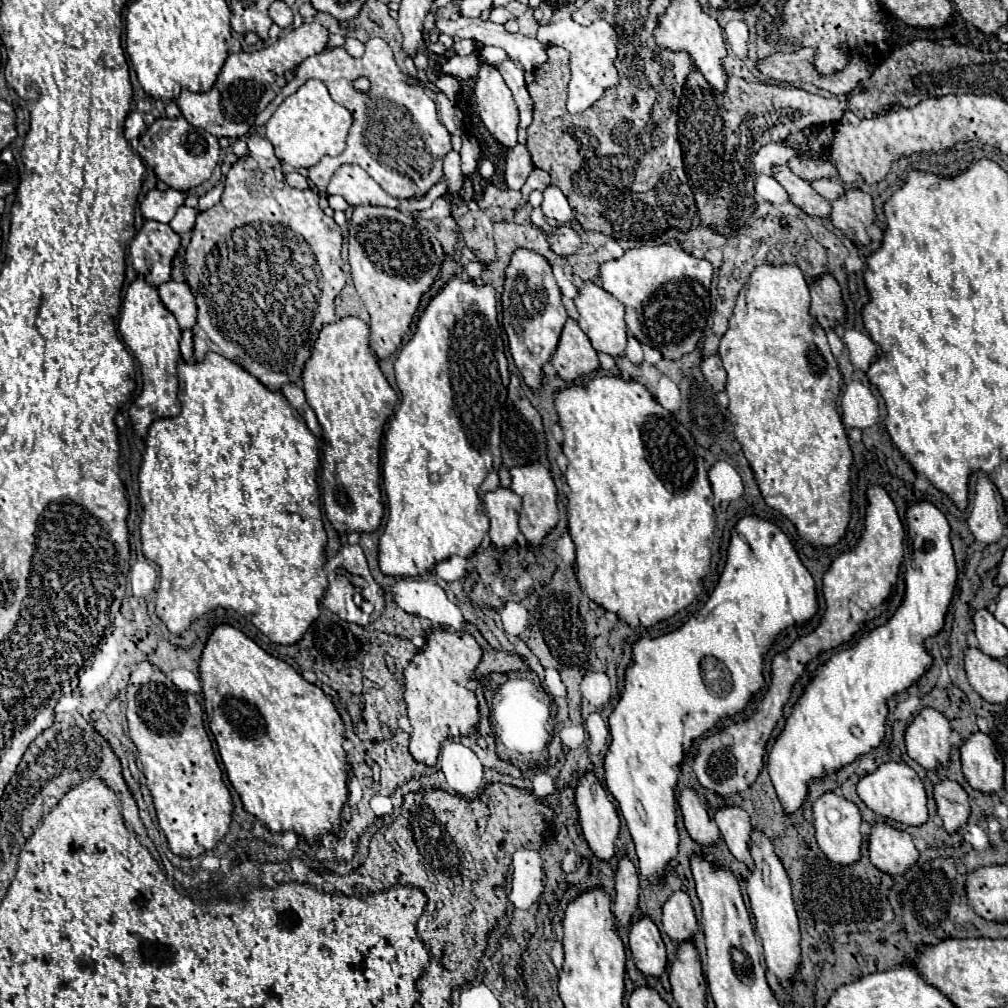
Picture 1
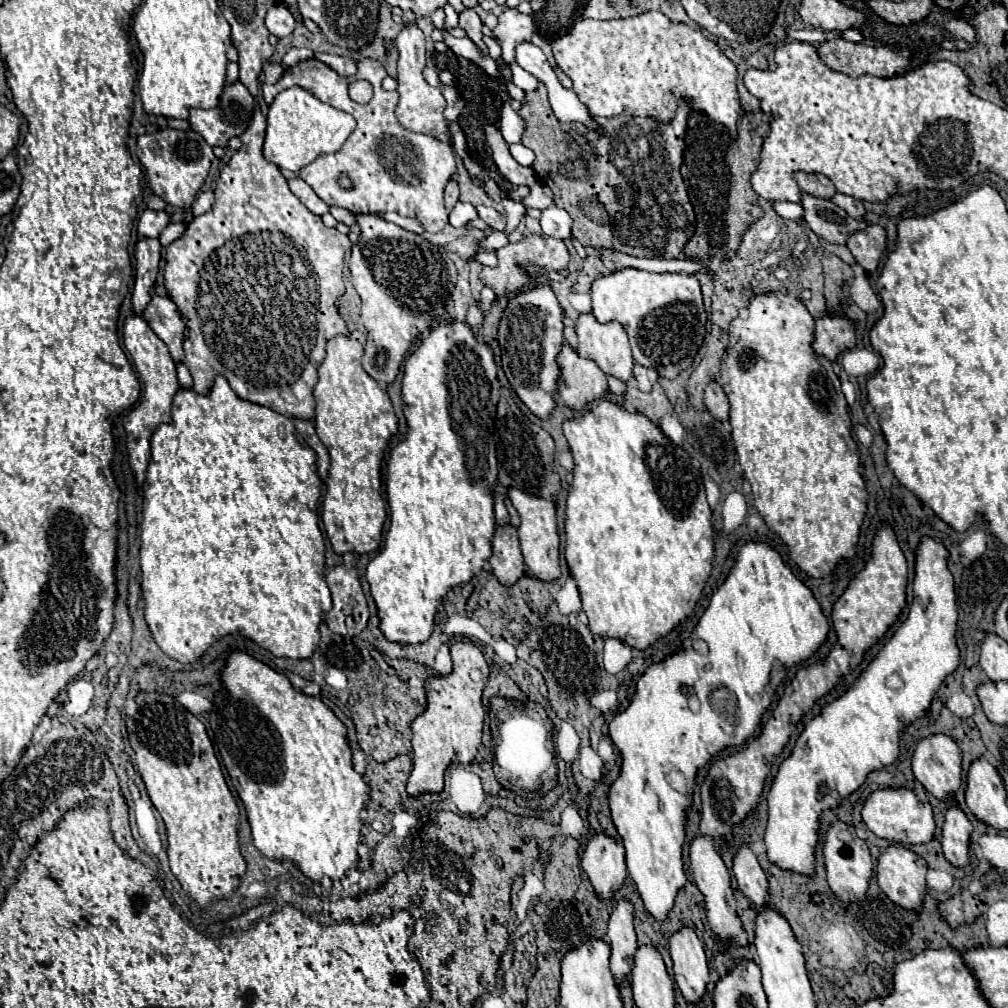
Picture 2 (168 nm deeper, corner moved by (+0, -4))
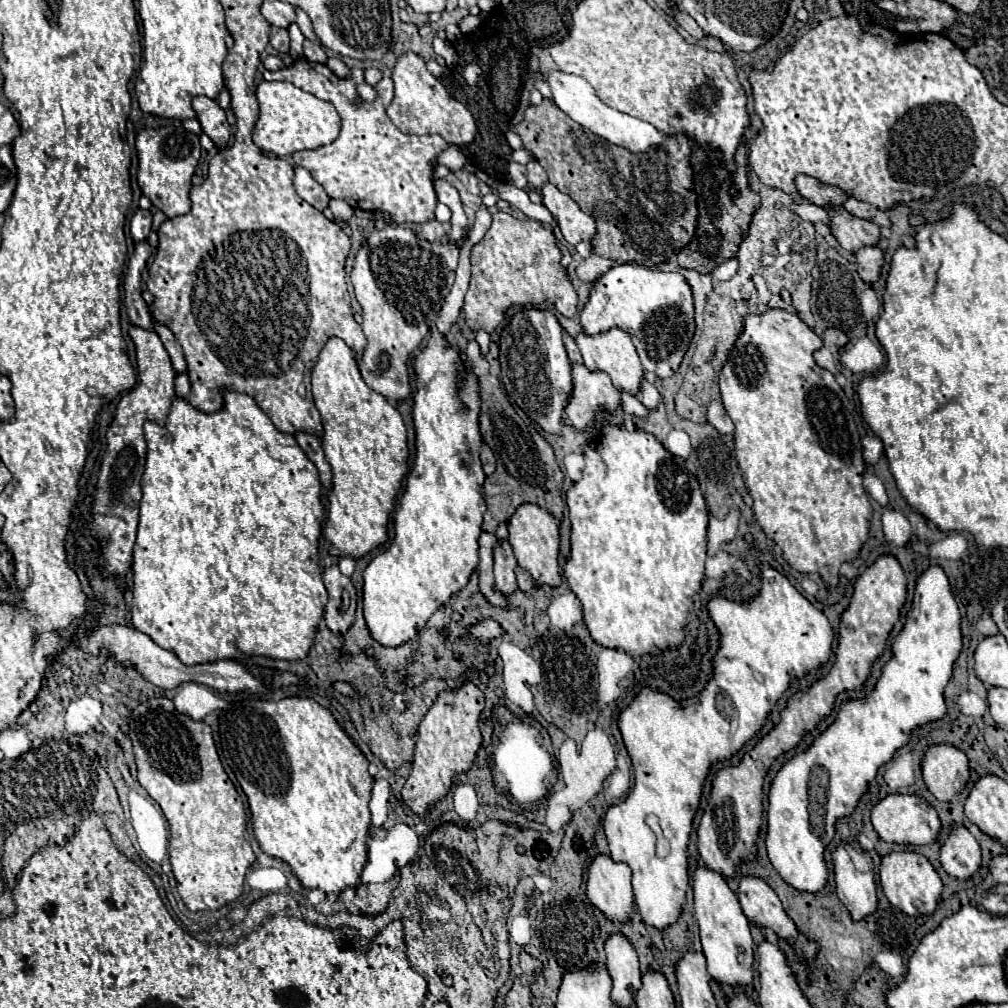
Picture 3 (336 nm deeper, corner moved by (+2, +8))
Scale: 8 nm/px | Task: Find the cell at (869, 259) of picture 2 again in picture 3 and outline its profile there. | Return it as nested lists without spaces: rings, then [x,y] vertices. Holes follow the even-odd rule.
[[[877,244],[859,248],[855,252],[855,260],[857,260],[857,272],[867,284],[871,284],[879,278],[879,272],[883,266],[883,250]]]

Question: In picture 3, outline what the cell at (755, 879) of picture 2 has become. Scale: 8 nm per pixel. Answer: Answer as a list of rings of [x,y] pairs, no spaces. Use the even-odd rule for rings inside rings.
[[[743,876],[739,882],[739,902],[749,922],[773,928],[779,936],[791,938],[797,948],[797,954],[805,956],[807,960],[817,954],[819,946],[797,932],[793,920],[787,918],[781,900],[765,880],[757,876]]]

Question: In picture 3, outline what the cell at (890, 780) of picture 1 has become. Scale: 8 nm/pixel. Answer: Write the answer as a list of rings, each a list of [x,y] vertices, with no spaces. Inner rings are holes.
[[[889,794],[889,796],[885,796],[881,802],[875,804],[875,808],[871,812],[871,822],[873,822],[875,832],[883,840],[895,842],[895,844],[913,844],[913,846],[931,844],[941,830],[941,822],[937,818],[935,808],[915,794],[911,794],[911,796],[909,794]]]

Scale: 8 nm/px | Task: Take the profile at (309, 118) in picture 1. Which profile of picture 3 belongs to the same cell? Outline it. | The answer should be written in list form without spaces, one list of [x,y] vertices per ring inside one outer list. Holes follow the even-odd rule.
[[[261,82],[257,86],[259,120],[253,130],[253,142],[259,150],[271,152],[279,158],[291,156],[299,150],[315,150],[331,144],[339,136],[341,120],[333,104],[319,100],[317,96],[295,88],[291,82]]]

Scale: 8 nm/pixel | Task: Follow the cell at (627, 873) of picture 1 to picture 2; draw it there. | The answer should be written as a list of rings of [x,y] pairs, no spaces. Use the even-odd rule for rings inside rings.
[[[619,900],[611,914],[607,940],[611,946],[611,972],[617,986],[627,984],[633,970],[633,956],[637,952],[637,940],[633,930],[633,904],[629,900]]]

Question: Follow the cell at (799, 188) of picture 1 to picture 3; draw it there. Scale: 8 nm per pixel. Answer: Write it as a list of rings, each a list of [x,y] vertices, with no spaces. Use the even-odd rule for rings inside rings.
[[[829,204],[825,210],[831,220],[831,224],[829,224],[831,234],[837,238],[837,242],[847,252],[855,252],[867,244],[879,242],[881,232],[879,232],[877,224],[857,218],[857,216],[851,216],[851,212],[847,212],[843,206]]]

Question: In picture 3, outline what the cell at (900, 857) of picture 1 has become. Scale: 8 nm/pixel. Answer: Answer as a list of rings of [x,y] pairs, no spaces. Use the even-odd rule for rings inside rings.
[[[891,852],[883,856],[881,868],[879,868],[879,880],[885,896],[891,900],[893,906],[903,910],[909,916],[921,916],[921,914],[933,914],[937,908],[937,900],[941,896],[943,884],[935,868],[929,864],[929,860],[917,852]]]

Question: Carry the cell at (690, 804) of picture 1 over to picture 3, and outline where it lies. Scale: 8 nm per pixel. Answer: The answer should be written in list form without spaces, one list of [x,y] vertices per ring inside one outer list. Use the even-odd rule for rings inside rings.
[[[703,862],[697,866],[693,876],[695,892],[695,914],[699,922],[699,934],[703,944],[703,954],[707,958],[707,970],[717,982],[731,986],[745,986],[753,980],[753,938],[749,932],[749,920],[743,916],[735,892],[727,886],[723,874],[707,868]]]

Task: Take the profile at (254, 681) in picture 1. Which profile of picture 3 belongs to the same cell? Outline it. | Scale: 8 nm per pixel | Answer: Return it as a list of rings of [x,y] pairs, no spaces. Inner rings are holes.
[[[245,694],[245,696],[235,696],[231,702],[229,702],[229,708],[227,710],[221,710],[219,714],[219,740],[221,740],[221,750],[223,750],[223,756],[229,764],[229,768],[233,770],[237,782],[241,784],[247,800],[249,800],[249,808],[251,808],[251,820],[253,820],[253,832],[255,832],[255,838],[261,846],[261,850],[269,856],[275,856],[275,858],[281,858],[285,860],[293,872],[297,874],[299,882],[305,886],[305,888],[321,888],[323,892],[343,892],[347,886],[359,886],[361,880],[361,870],[367,862],[367,832],[371,828],[371,814],[369,814],[369,798],[371,798],[371,788],[373,788],[373,778],[369,776],[367,772],[367,758],[361,754],[361,750],[353,744],[353,740],[345,734],[345,730],[337,724],[337,720],[333,718],[333,714],[329,710],[325,710],[323,706],[319,706],[319,712],[321,716],[317,718],[317,702],[313,698],[302,697],[287,697],[279,701],[263,700],[263,698],[253,698],[251,694]]]

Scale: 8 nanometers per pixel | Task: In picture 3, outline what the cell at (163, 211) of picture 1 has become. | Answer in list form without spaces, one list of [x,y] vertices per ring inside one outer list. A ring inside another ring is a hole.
[[[137,210],[135,216],[131,218],[131,236],[135,242],[141,242],[141,240],[147,240],[149,232],[151,232],[151,220],[153,220],[153,214],[149,210]]]

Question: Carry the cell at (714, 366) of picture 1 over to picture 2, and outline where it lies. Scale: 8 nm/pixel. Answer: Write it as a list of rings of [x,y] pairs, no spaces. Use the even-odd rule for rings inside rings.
[[[711,382],[705,390],[705,406],[715,420],[725,422],[729,418],[729,402],[723,388],[717,382]]]

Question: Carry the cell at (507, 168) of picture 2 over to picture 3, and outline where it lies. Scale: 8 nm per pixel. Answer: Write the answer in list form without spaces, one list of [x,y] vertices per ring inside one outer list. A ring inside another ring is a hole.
[[[509,162],[507,164],[507,172],[509,172],[509,176],[511,176],[511,180],[513,180],[513,184],[517,188],[525,188],[527,186],[527,168],[523,164]]]

